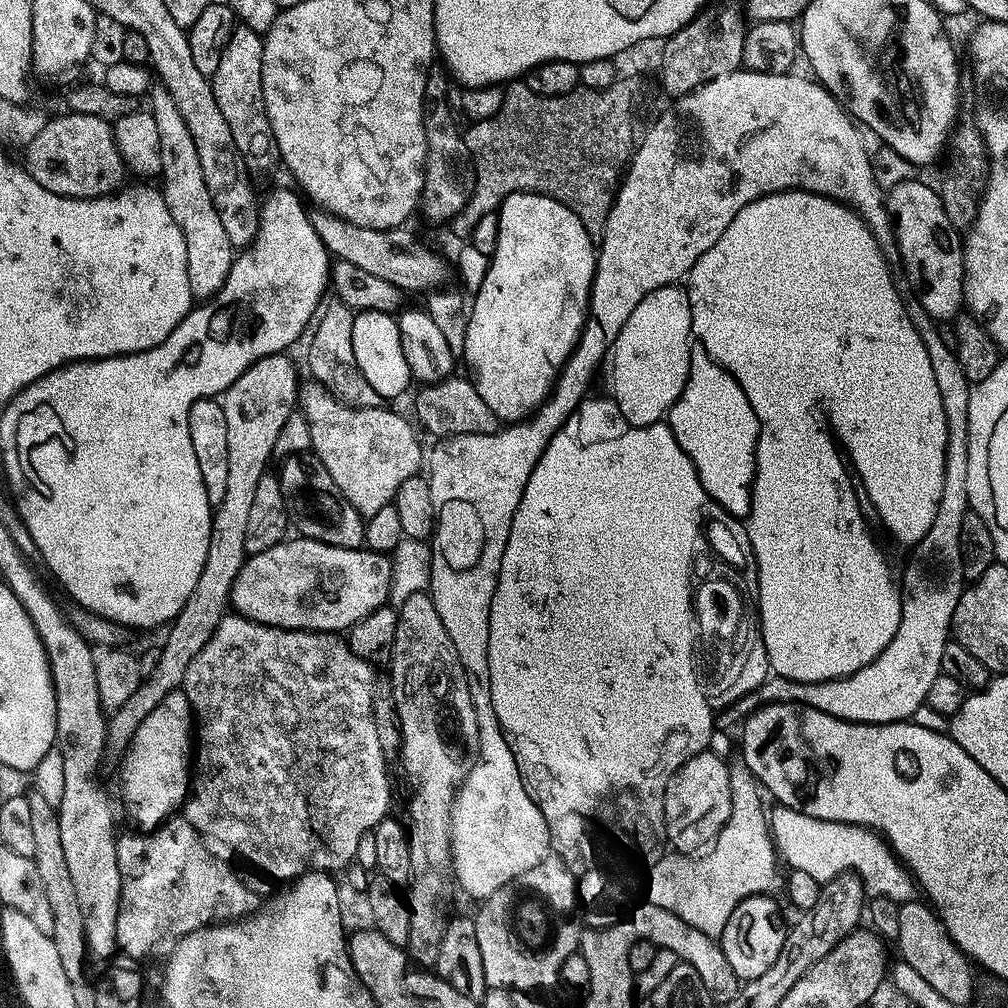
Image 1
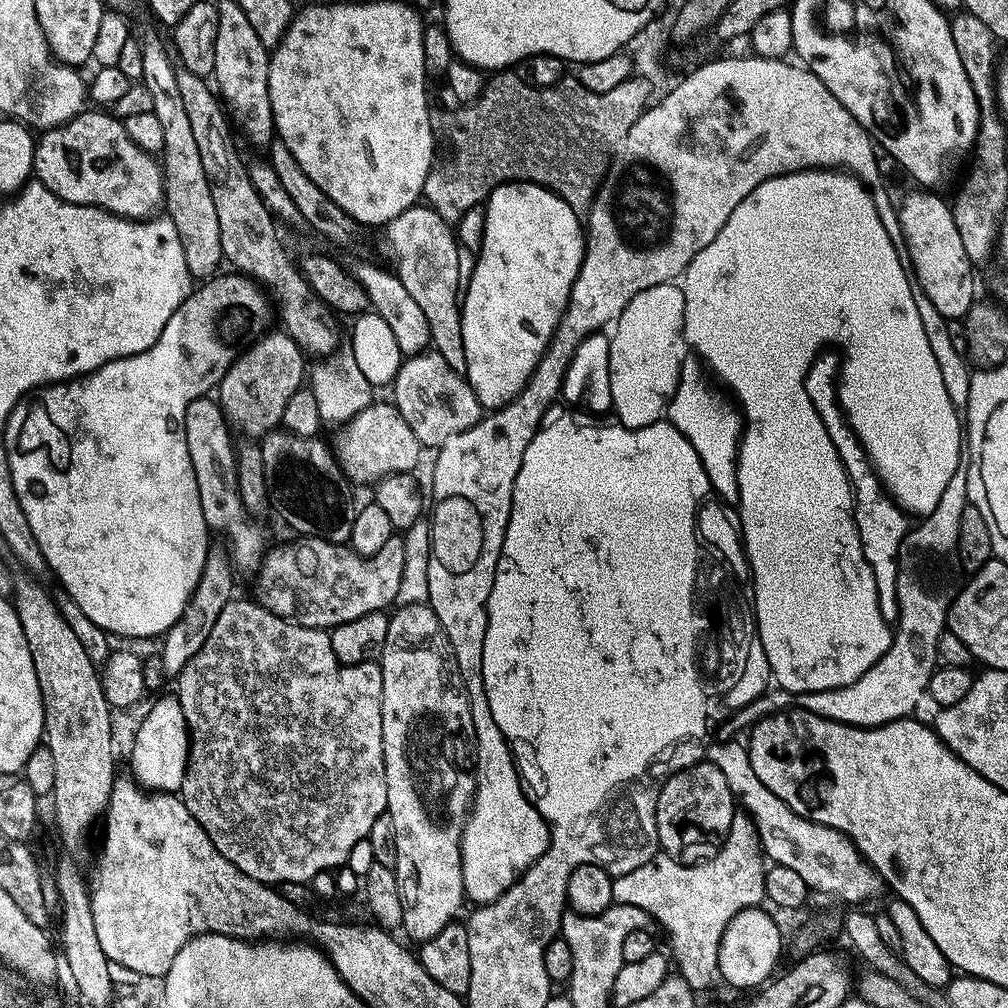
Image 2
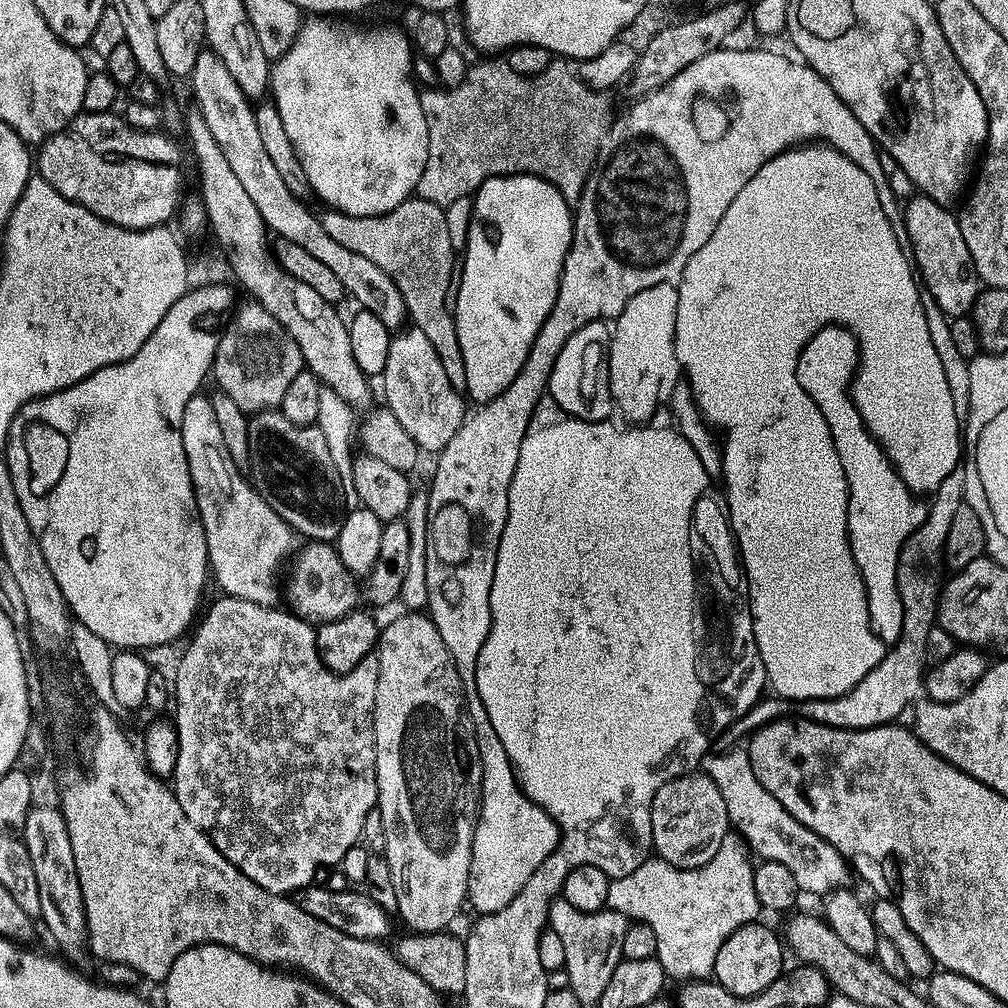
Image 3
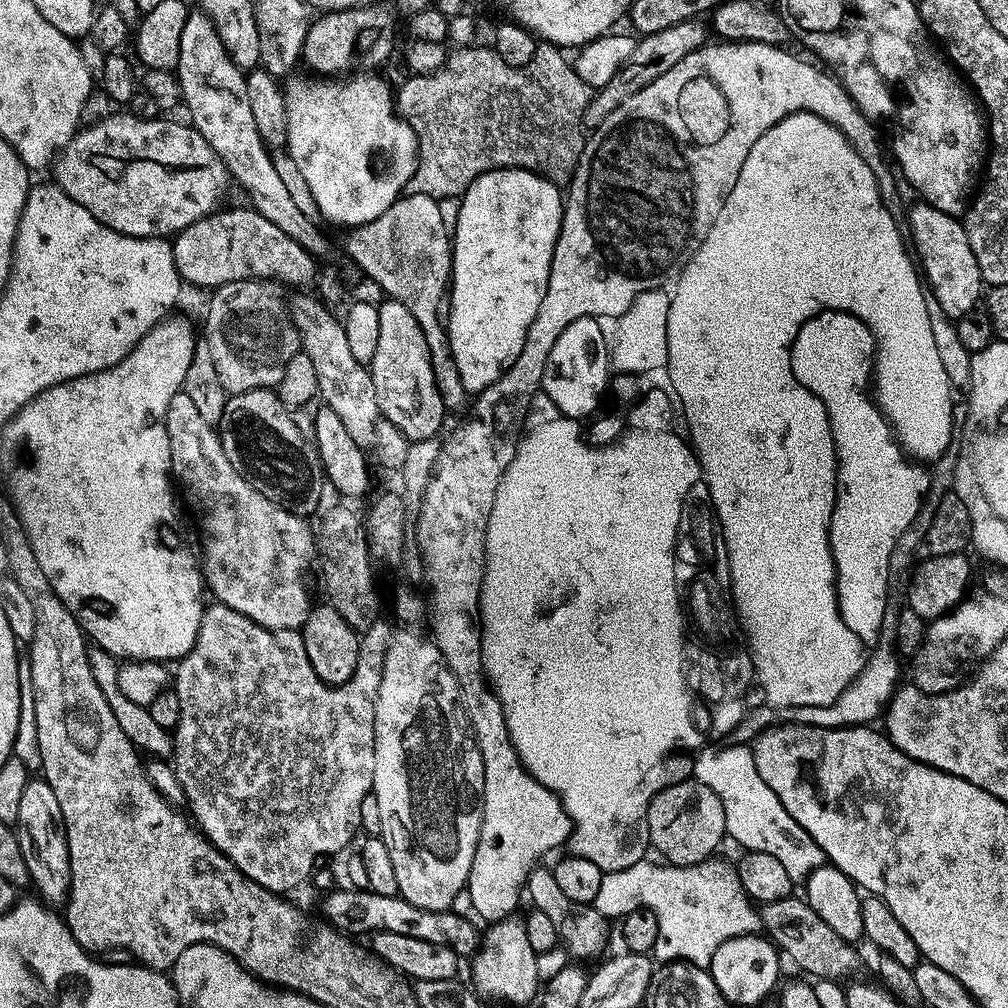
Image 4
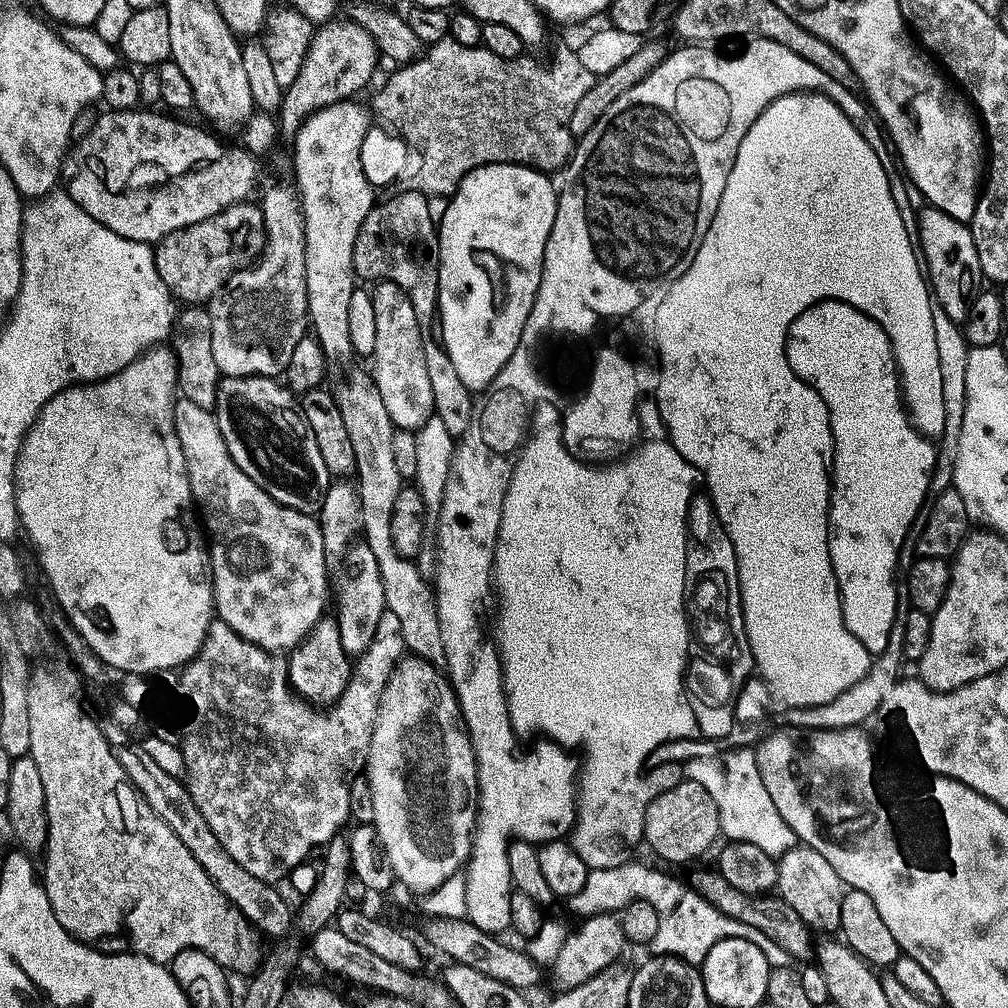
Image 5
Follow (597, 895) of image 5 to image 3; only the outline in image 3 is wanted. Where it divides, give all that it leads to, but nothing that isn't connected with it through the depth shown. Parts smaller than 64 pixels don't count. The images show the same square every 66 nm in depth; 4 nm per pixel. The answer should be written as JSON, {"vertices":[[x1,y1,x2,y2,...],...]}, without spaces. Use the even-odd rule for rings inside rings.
{"vertices":[[729,834,717,856,699,871,684,871,662,859,653,858,638,866,634,874,626,874,626,878,612,881,608,908,627,916,629,921,646,923,654,930,654,935,658,937,656,955,668,978,679,982,711,981,724,943,739,928,761,919,762,907,755,889,756,868,751,859,748,845,736,834]]}

